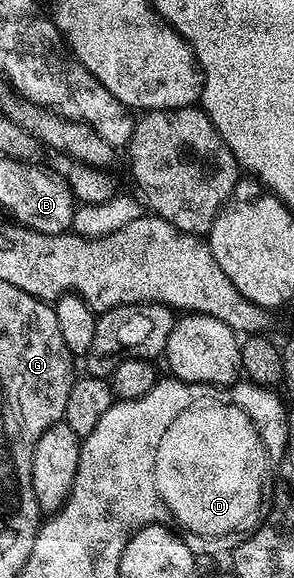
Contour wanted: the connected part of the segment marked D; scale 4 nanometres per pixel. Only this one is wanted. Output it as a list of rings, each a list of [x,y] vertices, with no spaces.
[[[196,403],[192,406],[188,411],[180,411],[180,415],[176,415],[176,419],[172,419],[172,424],[168,427],[168,431],[164,431],[164,436],[160,438],[160,447],[156,447],[156,463],[154,464],[154,486],[156,487],[156,491],[160,495],[160,499],[165,503],[167,509],[170,511],[171,518],[175,522],[179,521],[180,524],[183,525],[184,528],[187,529],[188,532],[191,533],[194,537],[199,537],[202,541],[211,541],[214,545],[227,545],[227,547],[233,547],[241,543],[241,541],[246,540],[247,537],[250,536],[251,533],[257,529],[257,525],[254,524],[256,521],[259,525],[262,524],[261,521],[258,520],[259,515],[264,513],[264,501],[262,505],[262,488],[266,485],[266,473],[268,474],[268,466],[266,464],[266,452],[264,451],[264,443],[260,439],[260,435],[256,431],[256,427],[252,423],[252,419],[248,419],[248,415],[243,411],[240,407],[236,407],[235,405],[231,405],[229,403],[223,403],[223,405],[206,405],[207,403]]]

